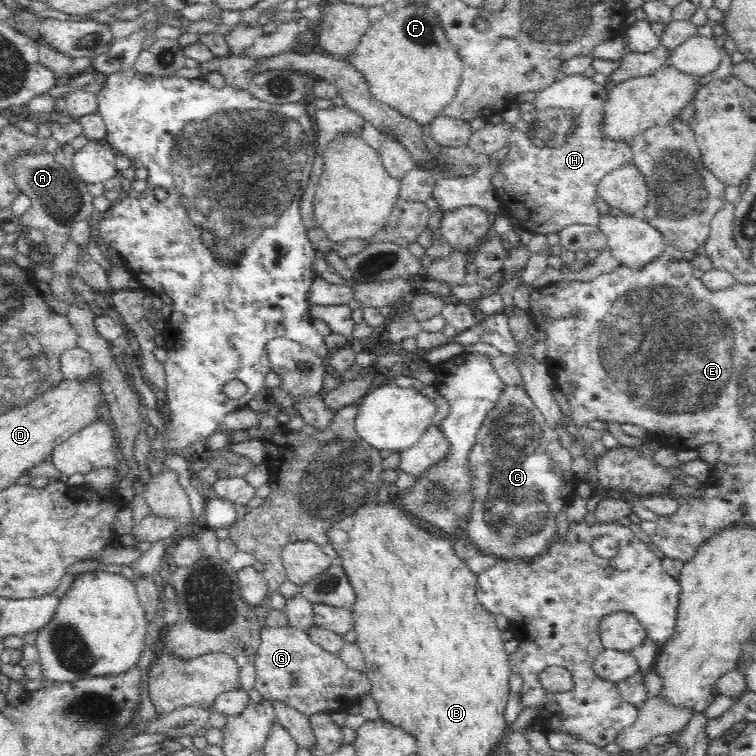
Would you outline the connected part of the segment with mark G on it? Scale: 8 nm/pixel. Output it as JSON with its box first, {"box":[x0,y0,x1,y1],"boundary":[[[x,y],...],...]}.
{"box":[254,625,372,716],"boundary":[[[292,625],[276,628],[265,626],[261,629],[261,643],[256,652],[254,666],[257,672],[255,688],[264,699],[272,702],[280,701],[308,716],[330,711],[346,713],[352,704],[358,704],[364,696],[368,696],[372,692],[371,680],[365,672],[351,669],[339,657],[339,654],[332,654],[324,650],[312,642],[306,631],[294,628]]]}

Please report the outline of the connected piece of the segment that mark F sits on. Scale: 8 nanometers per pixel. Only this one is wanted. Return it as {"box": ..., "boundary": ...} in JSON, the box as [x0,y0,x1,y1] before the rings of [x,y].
{"box":[342,1,463,126],"boundary":[[[400,1],[398,9],[372,22],[358,47],[342,57],[366,79],[373,97],[422,126],[441,115],[458,87],[463,61],[442,27],[440,15],[426,3]]]}

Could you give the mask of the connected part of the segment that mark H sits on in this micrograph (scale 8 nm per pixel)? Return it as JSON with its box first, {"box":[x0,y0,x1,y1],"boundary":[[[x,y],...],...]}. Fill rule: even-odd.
{"box":[492,74,633,234],"boundary":[[[582,74],[567,76],[536,93],[533,111],[521,113],[515,129],[507,136],[509,151],[492,184],[507,215],[515,217],[530,233],[552,234],[572,223],[599,224],[600,210],[596,207],[599,182],[614,168],[633,162],[631,142],[608,138],[604,132],[608,97],[608,89],[594,82],[592,77],[586,78]]]}

